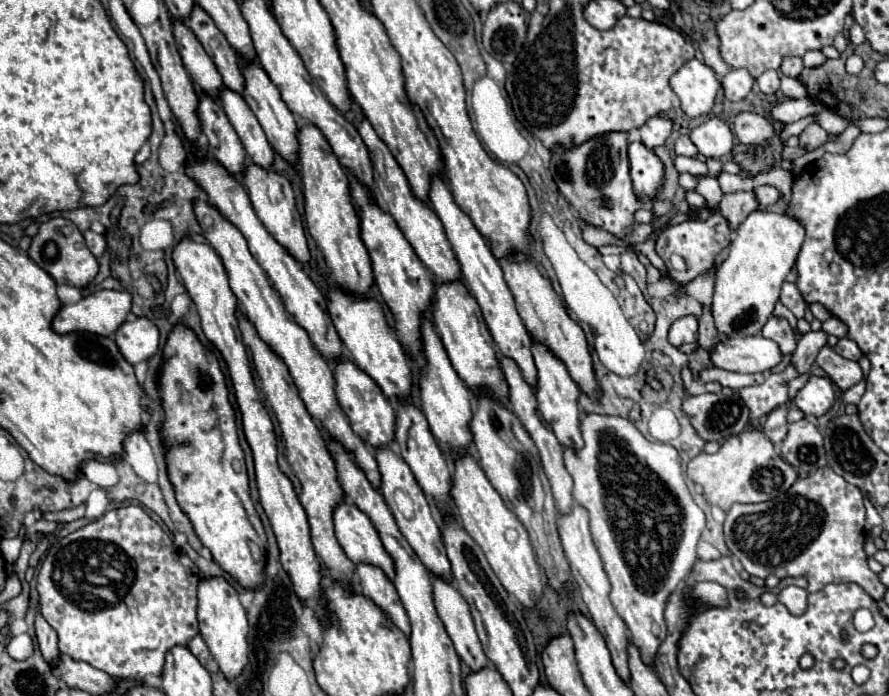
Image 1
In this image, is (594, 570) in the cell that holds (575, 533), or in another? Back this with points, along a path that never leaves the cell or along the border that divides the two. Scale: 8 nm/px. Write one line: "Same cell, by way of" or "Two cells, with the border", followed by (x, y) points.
Same cell, by way of (581, 564)

